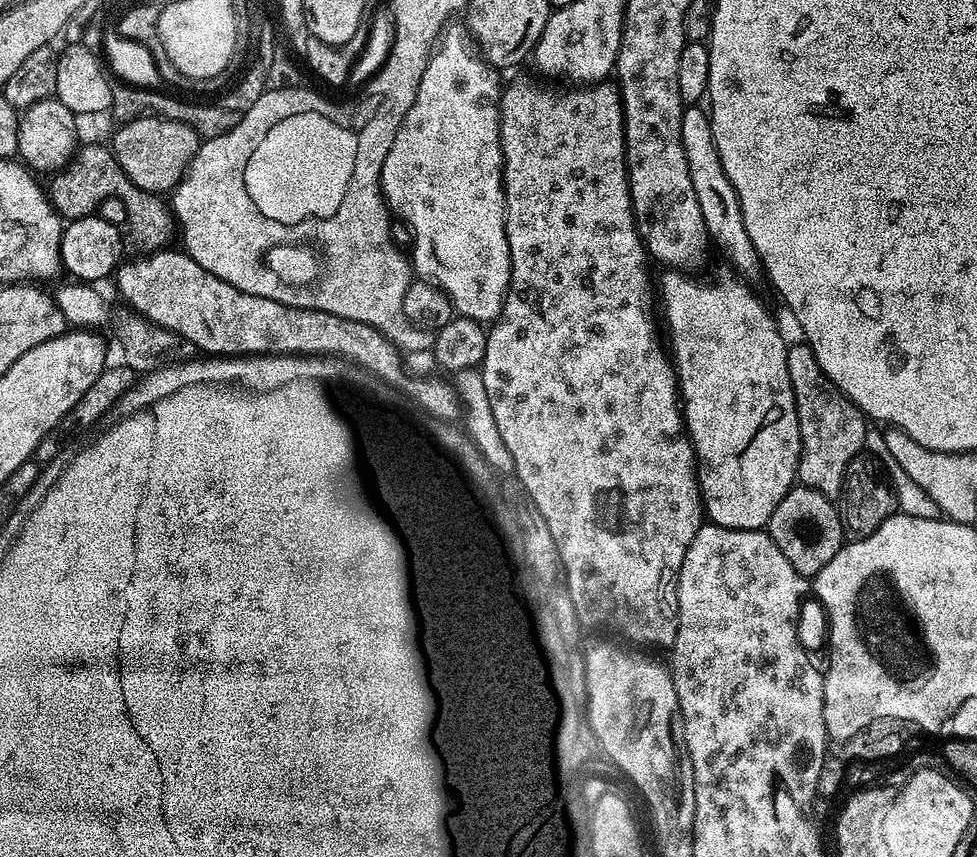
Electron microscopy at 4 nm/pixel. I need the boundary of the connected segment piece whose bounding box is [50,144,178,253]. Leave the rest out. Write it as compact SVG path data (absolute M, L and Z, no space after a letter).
M100 144L77 147L76 154L69 160L68 165L59 169L53 176L56 177L52 180L52 188L50 184L50 199L65 221L71 222L83 216L93 215L100 204L106 202L106 198L117 196L122 198L122 202L126 202L132 236L144 247L141 249L145 253L155 252L173 243L172 235L175 232L177 235L178 225L171 207L165 201L163 204L160 201L163 199L157 193L134 186L134 182L126 178L122 166L118 166L111 147L104 145L103 148Z

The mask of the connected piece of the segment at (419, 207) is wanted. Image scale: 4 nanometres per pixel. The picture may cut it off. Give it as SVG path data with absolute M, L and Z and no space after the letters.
M452 22L445 27L440 33L440 39L432 53L430 62L426 66L426 74L422 74L422 82L418 82L418 94L414 98L414 106L410 106L410 110L406 110L406 118L402 118L402 126L398 126L398 134L394 134L394 142L390 142L390 150L386 154L386 158L382 162L382 170L380 171L380 193L384 196L384 202L388 205L389 213L393 217L401 216L408 223L408 228L412 231L412 252L410 248L410 263L414 269L415 275L421 280L431 281L441 289L447 296L453 309L459 315L465 316L468 319L477 320L479 322L491 322L500 315L500 310L504 305L504 295L508 292L508 282L510 280L510 246L506 238L506 230L504 229L504 155L502 154L502 146L500 145L500 94L502 91L502 83L500 84L501 73L497 71L483 56L480 55L480 50L476 46L475 40L472 39L472 33L468 31L463 23L456 24Z

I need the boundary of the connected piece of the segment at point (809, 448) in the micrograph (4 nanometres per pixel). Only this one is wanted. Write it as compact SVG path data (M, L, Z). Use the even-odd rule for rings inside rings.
M799 347L788 348L785 364L786 384L792 393L796 432L800 436L800 455L796 457L796 480L803 487L812 488L821 497L839 497L848 464L863 453L860 451L864 448L865 421L839 395L833 394L825 387L818 375L812 353L807 347Z

